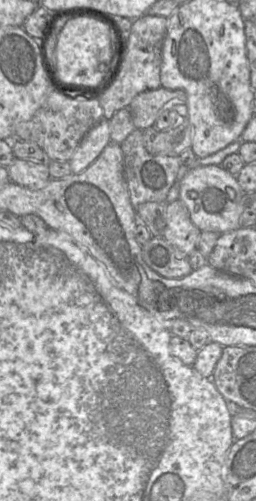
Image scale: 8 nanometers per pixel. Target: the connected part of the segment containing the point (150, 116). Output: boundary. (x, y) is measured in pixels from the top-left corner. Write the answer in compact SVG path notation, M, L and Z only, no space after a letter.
M161 86L156 90L138 94L128 107L136 129L145 130L153 127L159 113L171 104L172 100L181 100L186 103L186 93L182 90L172 91Z

